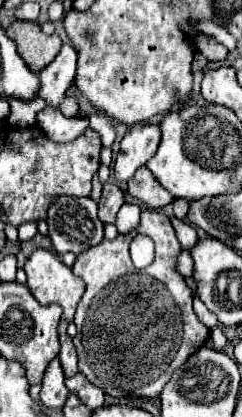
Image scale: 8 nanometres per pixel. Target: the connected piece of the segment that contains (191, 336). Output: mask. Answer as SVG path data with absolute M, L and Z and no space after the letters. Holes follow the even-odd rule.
M146 209L140 215L140 225L126 233L118 235L116 239L102 239L94 249L80 253L72 267L74 275L86 283L86 293L78 303L74 325L78 329L74 337L74 345L78 351L78 369L104 389L104 393L112 397L146 397L146 399L160 399L162 389L172 379L174 371L180 369L210 337L210 329L196 317L192 309L192 291L186 285L186 279L176 271L176 261L182 247L176 239L176 233L170 225L170 219L158 211ZM142 233L148 235L156 245L154 261L144 267L136 269L130 259L130 243L132 239Z

